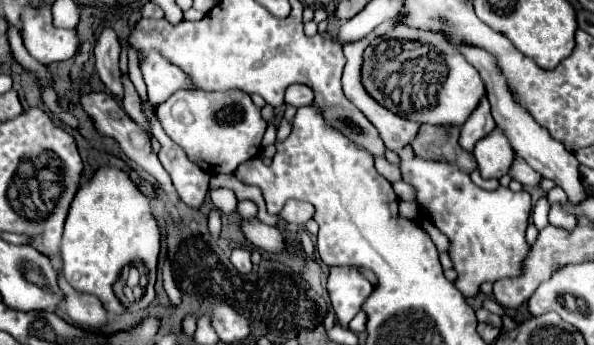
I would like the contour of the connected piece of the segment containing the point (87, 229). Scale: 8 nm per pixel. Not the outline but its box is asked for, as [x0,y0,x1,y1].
[61,167,161,313]

